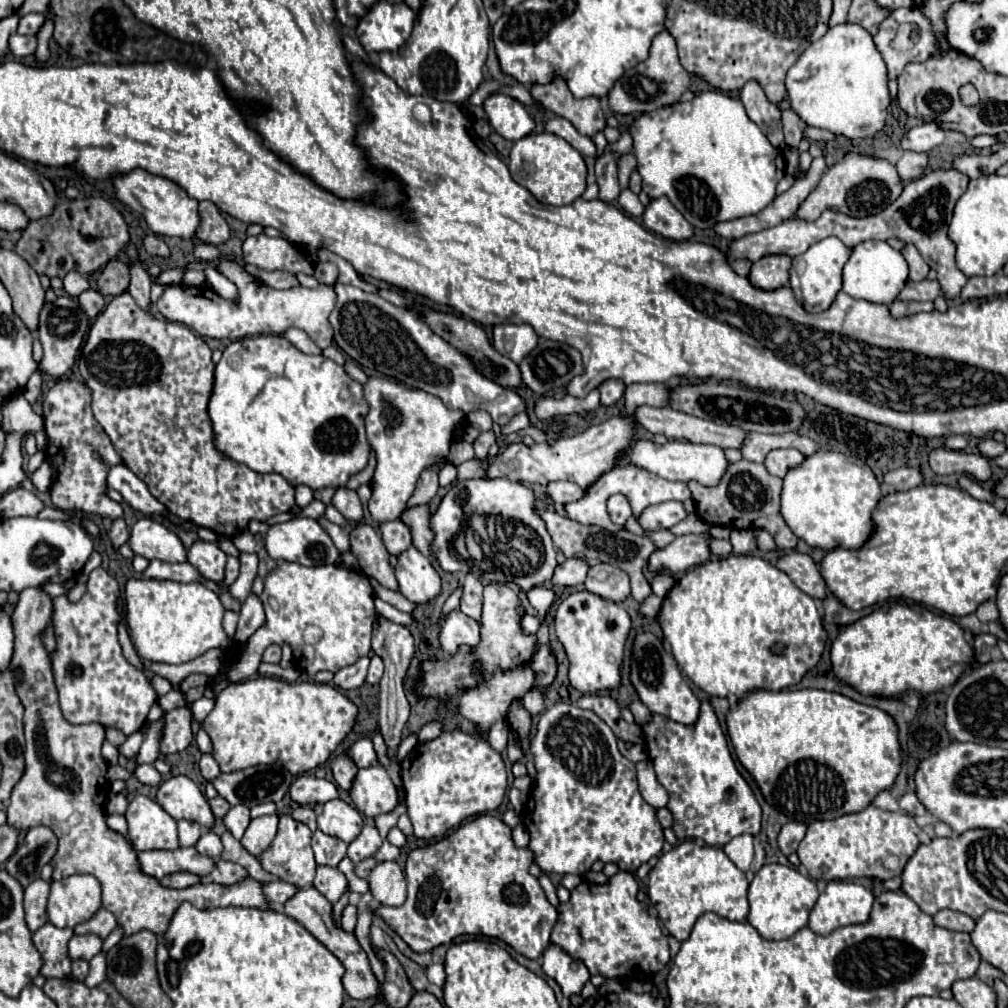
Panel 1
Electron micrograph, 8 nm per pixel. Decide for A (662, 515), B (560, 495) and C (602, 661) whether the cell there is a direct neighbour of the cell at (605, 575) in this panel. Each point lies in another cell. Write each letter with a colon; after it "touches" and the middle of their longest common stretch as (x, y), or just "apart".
A: apart
B: apart
C: touches (601, 597)

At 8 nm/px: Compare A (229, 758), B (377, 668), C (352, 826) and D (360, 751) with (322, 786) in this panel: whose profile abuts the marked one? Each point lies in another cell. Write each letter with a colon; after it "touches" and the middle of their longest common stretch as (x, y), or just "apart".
A: touches (302, 774)
B: apart
C: touches (331, 800)
D: apart

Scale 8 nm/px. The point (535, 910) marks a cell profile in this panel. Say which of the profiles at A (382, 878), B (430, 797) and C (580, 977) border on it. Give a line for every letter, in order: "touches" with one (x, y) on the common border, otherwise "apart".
A: touches (405, 897)
B: touches (458, 826)
C: touches (543, 951)

